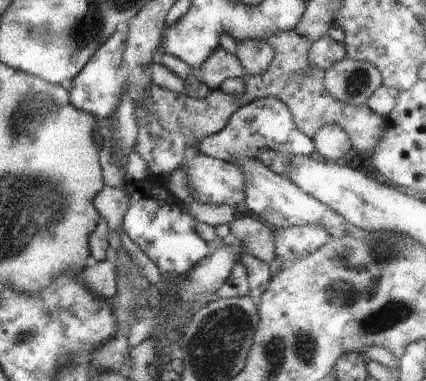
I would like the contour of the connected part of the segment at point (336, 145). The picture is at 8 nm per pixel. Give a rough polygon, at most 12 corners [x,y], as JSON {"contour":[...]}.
{"contour":[[325,124],[314,138],[315,150],[339,162],[351,150],[341,126]]}

